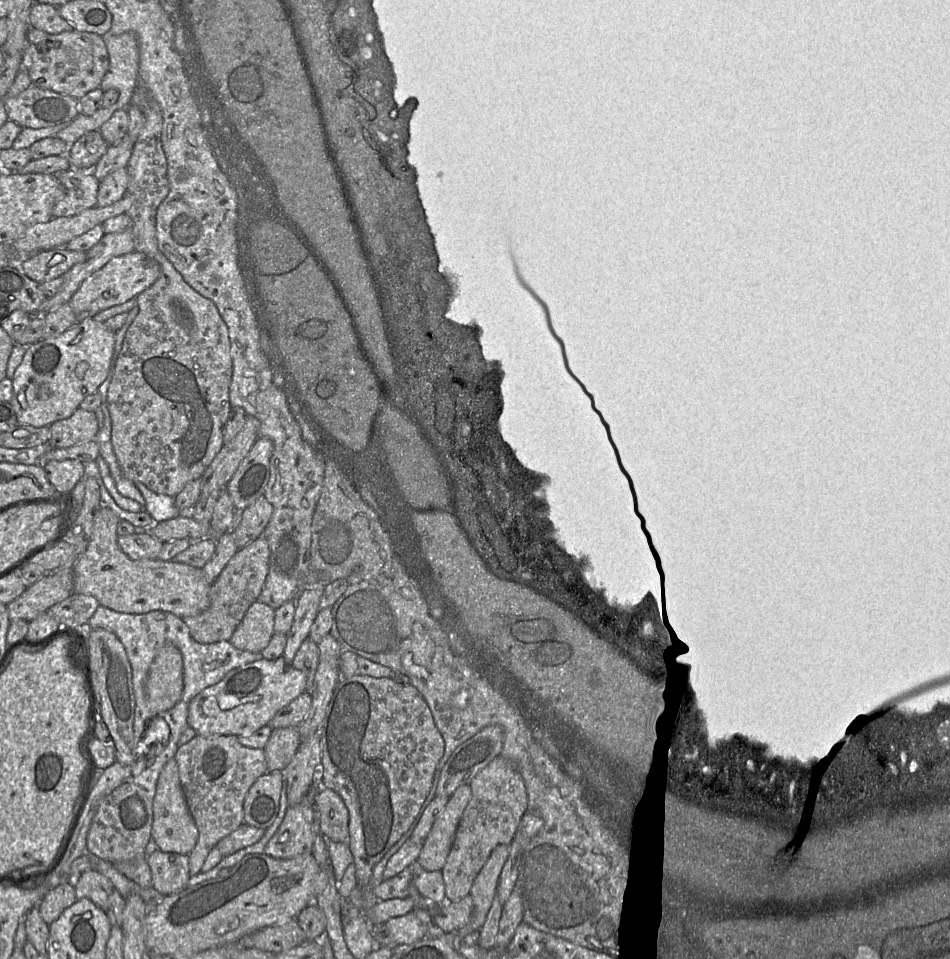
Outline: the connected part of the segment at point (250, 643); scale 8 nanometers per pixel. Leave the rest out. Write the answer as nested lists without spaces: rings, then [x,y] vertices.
[[[256,601],[245,613],[229,642],[237,649],[261,653],[274,633],[274,609]]]

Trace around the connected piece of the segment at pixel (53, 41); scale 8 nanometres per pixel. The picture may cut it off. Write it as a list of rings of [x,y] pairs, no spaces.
[[[72,30],[59,34],[48,34],[48,38],[44,42],[38,45],[30,44],[24,52],[22,67],[29,72],[33,84],[79,100],[88,92],[100,87],[109,68],[109,55],[101,36]]]

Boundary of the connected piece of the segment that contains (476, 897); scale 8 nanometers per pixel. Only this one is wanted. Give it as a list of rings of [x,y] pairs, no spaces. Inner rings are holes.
[[[501,844],[497,846],[476,876],[470,891],[473,911],[471,920],[465,929],[466,932],[479,932],[483,926],[496,896],[501,871],[508,856],[509,845]]]

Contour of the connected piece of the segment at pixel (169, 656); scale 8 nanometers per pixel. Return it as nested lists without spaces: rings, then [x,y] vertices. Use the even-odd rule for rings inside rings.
[[[164,645],[155,656],[147,677],[147,694],[156,713],[171,709],[182,700],[184,669],[180,650]]]

